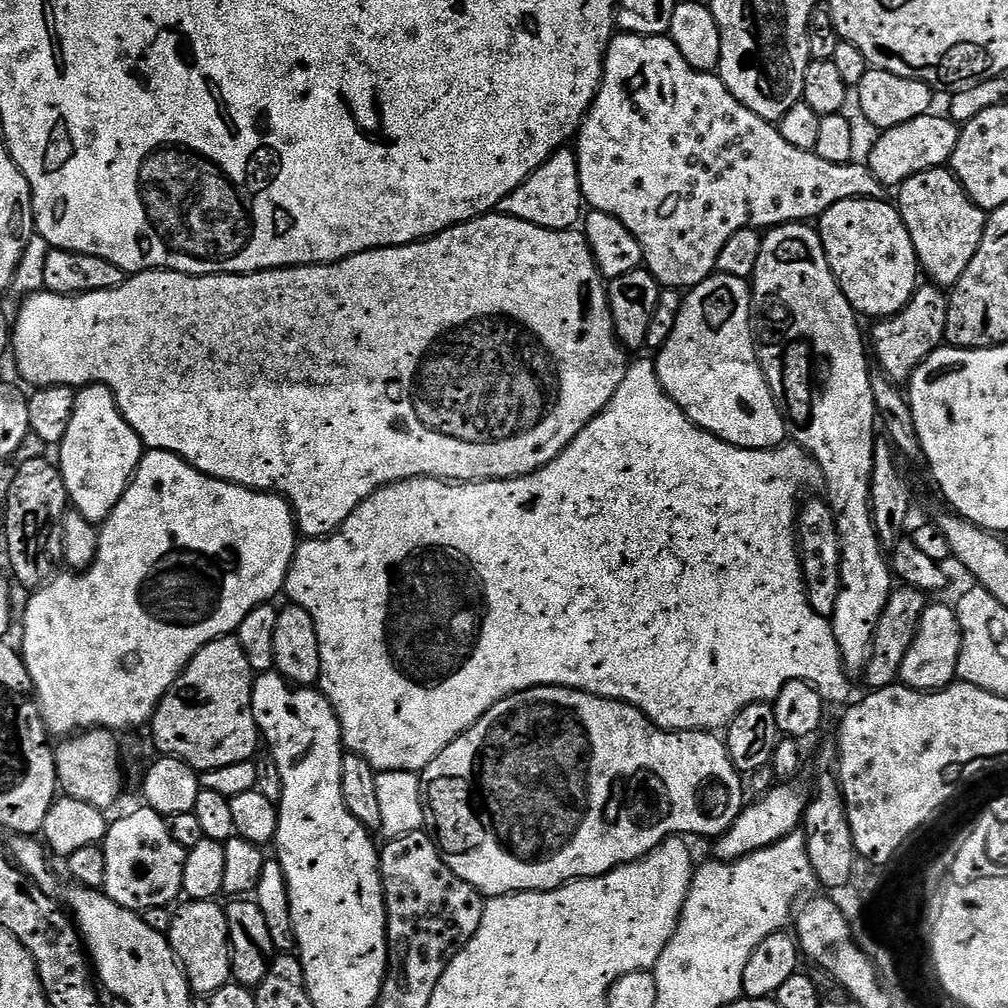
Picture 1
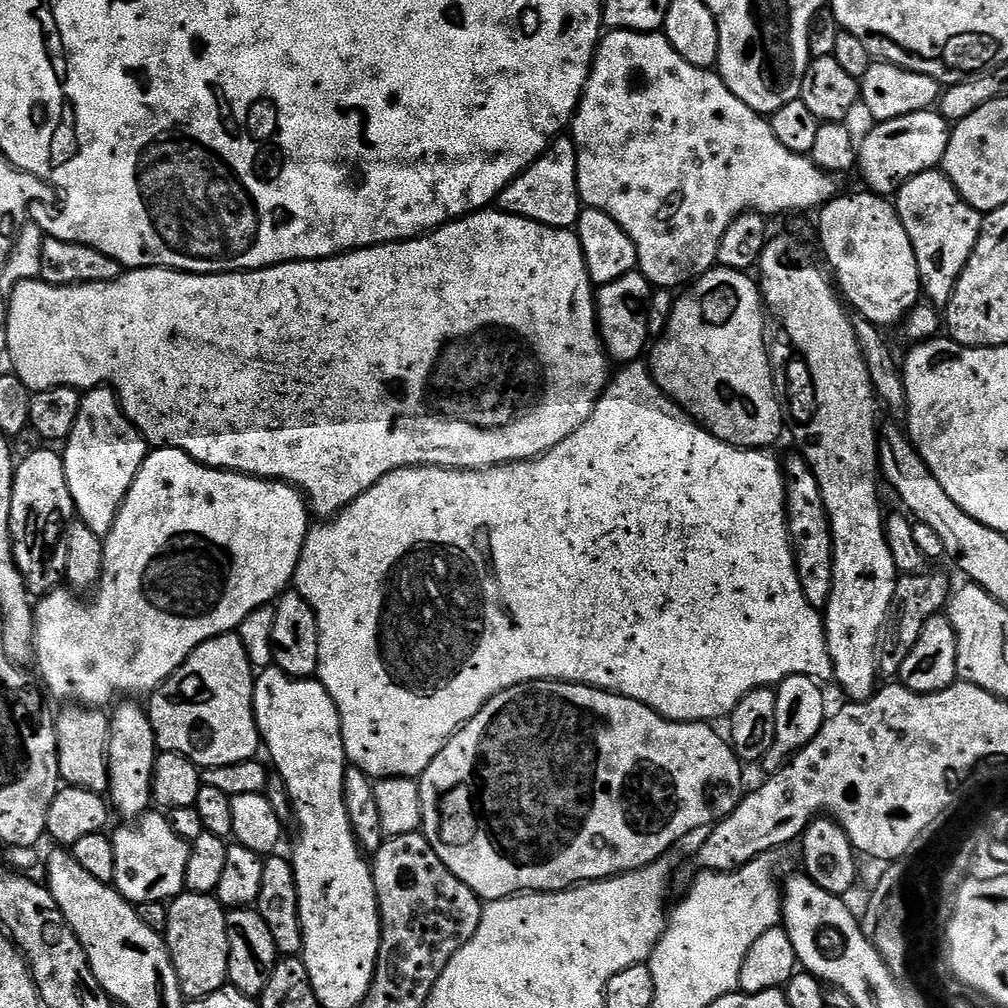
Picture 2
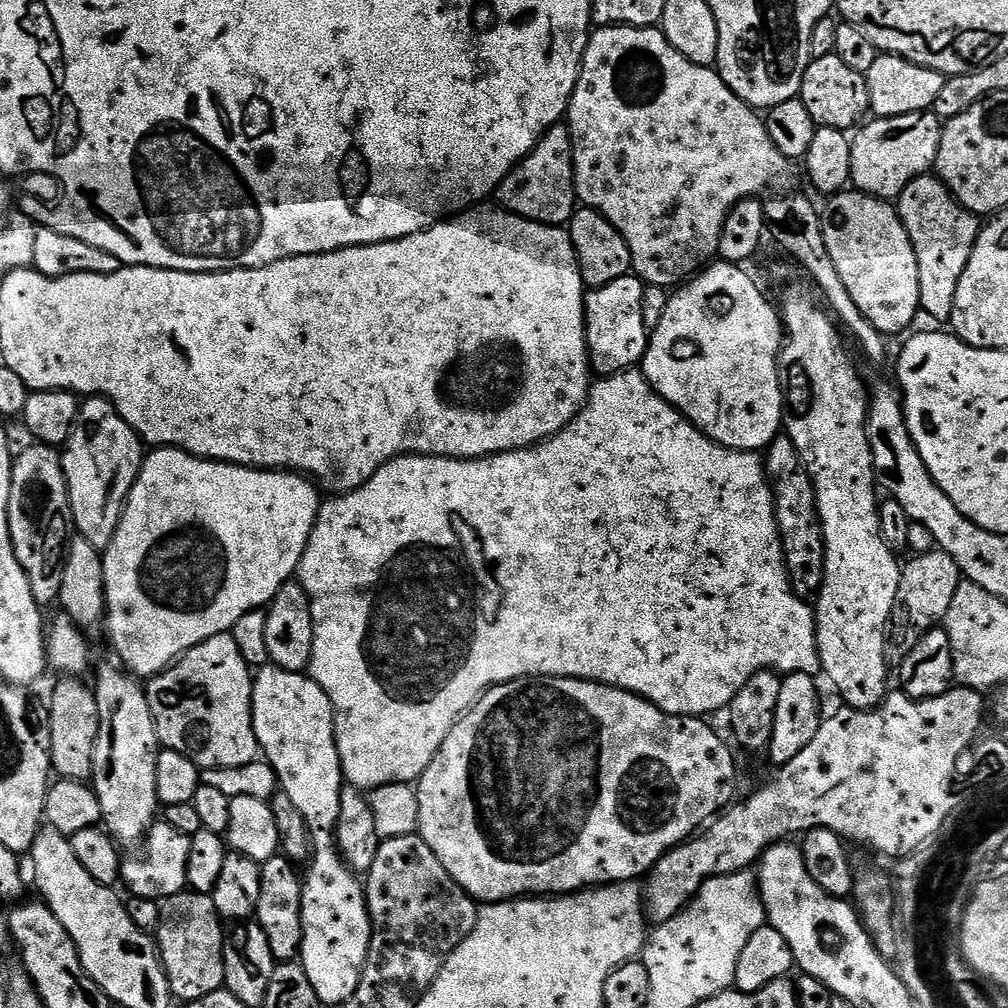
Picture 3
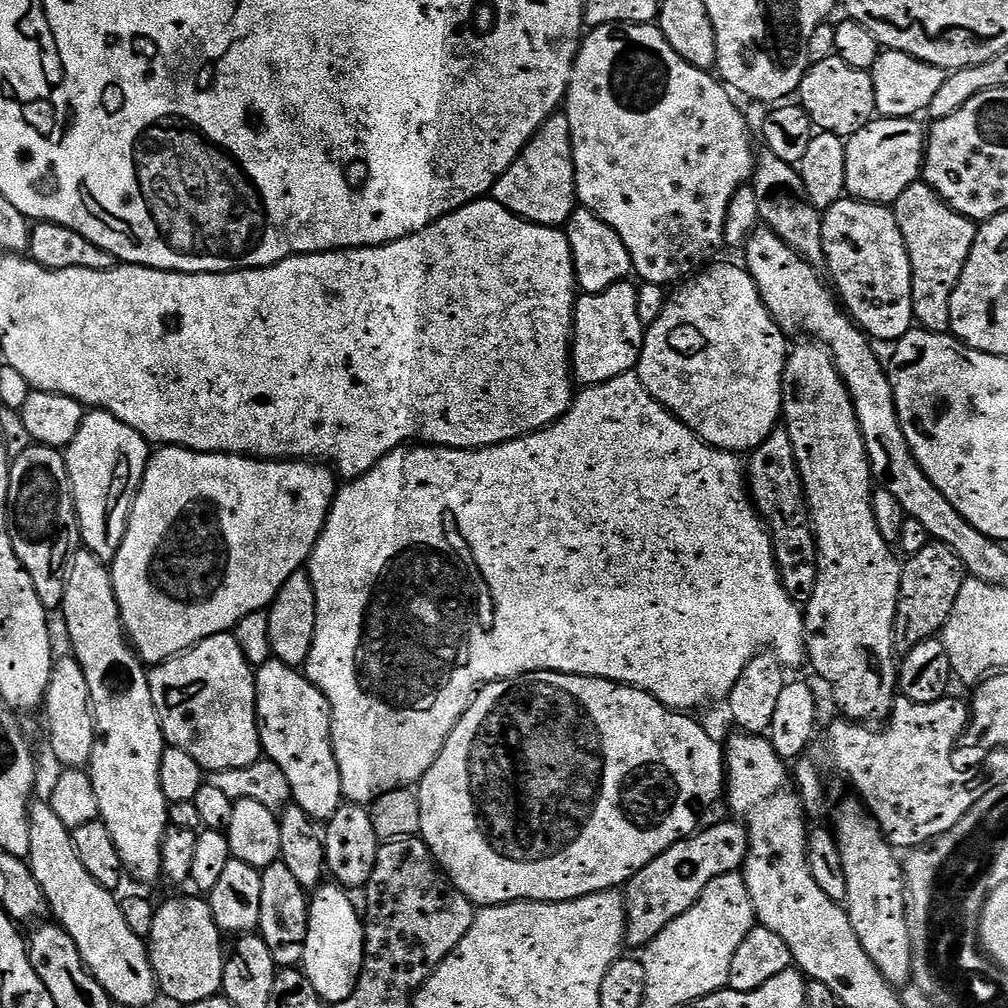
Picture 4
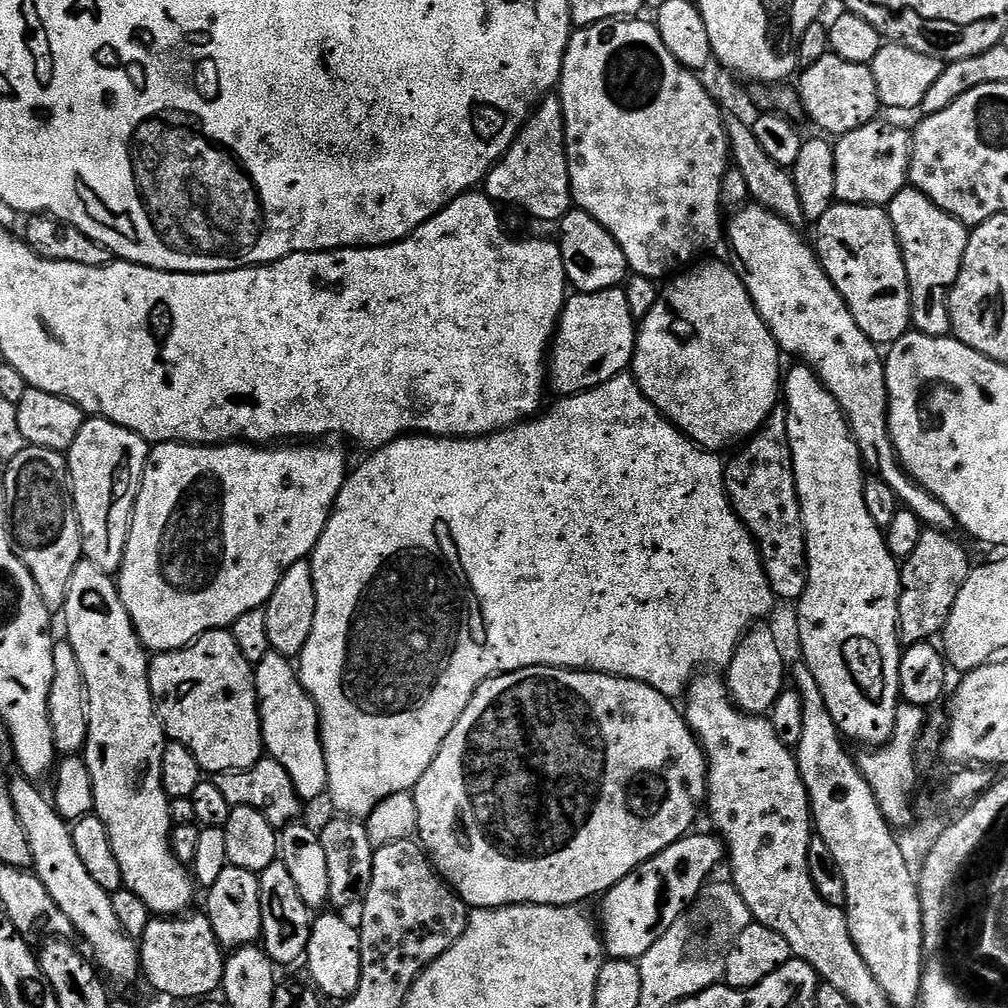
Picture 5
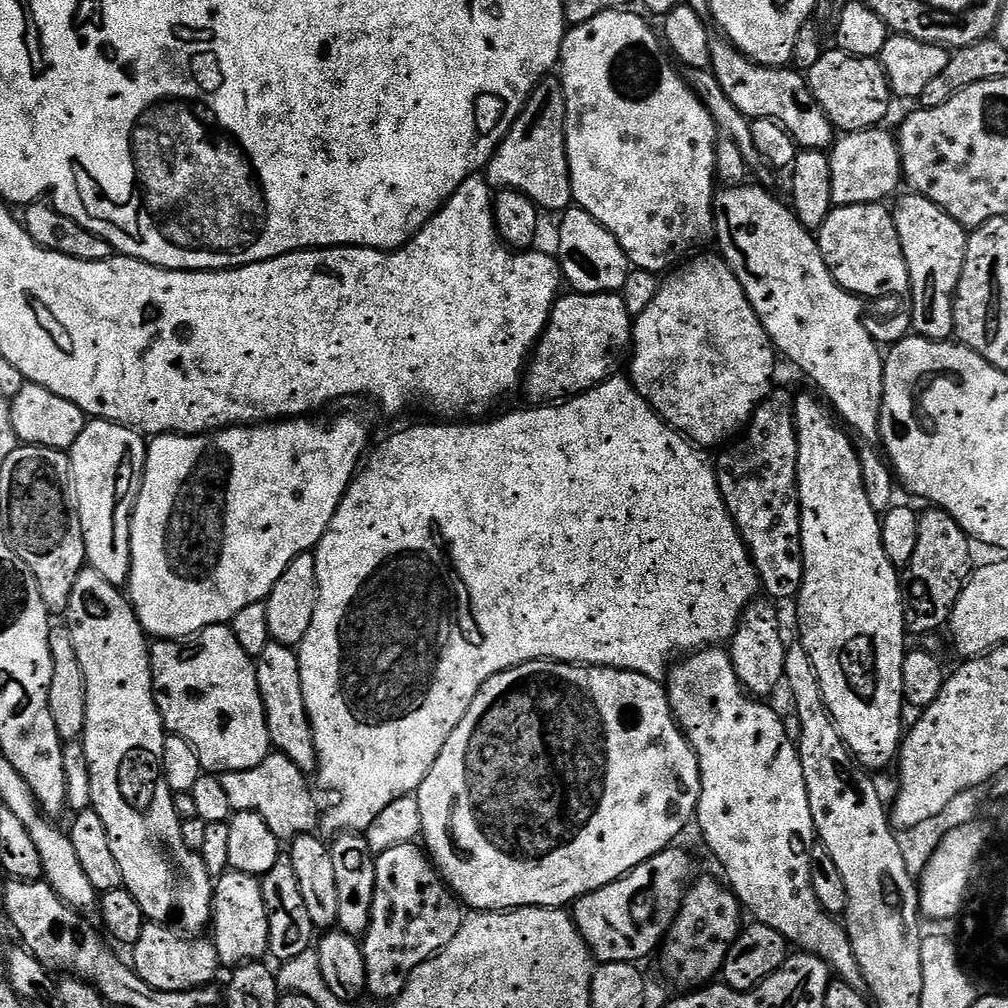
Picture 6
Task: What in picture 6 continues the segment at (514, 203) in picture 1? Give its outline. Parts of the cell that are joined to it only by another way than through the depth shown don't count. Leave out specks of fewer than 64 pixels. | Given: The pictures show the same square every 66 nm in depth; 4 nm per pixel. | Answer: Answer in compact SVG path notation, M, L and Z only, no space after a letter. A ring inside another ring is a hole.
M556 78L545 79L528 97L528 105L492 157L492 163L486 169L487 183L496 190L522 193L544 212L563 213L573 203L564 133L565 114L563 83Z

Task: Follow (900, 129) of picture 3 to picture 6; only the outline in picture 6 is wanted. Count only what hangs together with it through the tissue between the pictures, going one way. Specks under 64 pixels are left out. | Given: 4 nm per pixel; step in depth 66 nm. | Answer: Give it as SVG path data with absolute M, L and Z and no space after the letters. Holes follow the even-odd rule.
M877 126L874 128L865 128L863 132L850 132L841 135L839 139L833 143L830 149L830 155L828 161L830 162L830 194L832 195L832 203L836 206L854 206L855 204L879 204L881 202L887 201L887 196L895 190L896 187L901 187L902 184L902 173L900 170L900 152L898 140L895 135L892 136L888 132L883 132L885 129L883 127Z

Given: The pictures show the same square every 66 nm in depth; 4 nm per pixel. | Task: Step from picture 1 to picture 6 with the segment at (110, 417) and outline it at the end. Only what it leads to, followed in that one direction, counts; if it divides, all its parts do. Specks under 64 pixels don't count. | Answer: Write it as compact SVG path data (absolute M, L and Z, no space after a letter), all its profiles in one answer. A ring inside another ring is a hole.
M89 419L78 442L70 450L70 468L72 464L72 488L76 491L74 516L80 522L82 538L86 546L86 564L93 568L106 582L115 586L129 583L132 574L132 547L130 530L132 529L132 511L136 508L136 499L140 493L140 477L144 475L144 453L146 440L134 428L124 424L115 424L113 420Z

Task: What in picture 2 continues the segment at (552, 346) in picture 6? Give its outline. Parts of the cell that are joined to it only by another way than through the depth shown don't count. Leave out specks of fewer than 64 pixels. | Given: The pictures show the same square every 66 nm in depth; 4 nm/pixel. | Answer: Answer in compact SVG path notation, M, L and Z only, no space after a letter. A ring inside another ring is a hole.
M637 270L627 272L622 278L603 285L595 293L596 323L600 329L600 338L604 341L605 353L615 363L617 360L617 365L623 366L639 361L643 357L640 355L643 354L644 347L645 352L649 347L648 303L653 291L654 285Z

